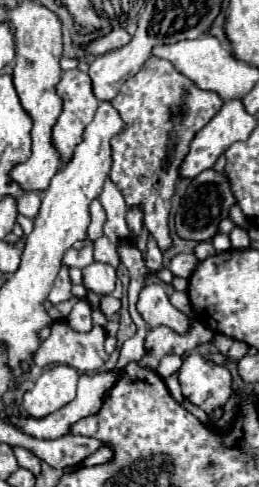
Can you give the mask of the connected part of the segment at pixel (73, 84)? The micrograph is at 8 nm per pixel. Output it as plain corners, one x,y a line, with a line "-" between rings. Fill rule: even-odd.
77,68
75,70
65,70
61,74
59,84
55,86
57,96
63,100
63,112
59,114
59,118
57,118
57,122
55,122
55,126
51,130
51,142
53,142
55,150
57,150
57,154
61,156
63,164
69,162
69,158
73,156
73,150
81,142
81,134
83,134
85,126
93,120
93,114
95,114
95,110
99,106
99,100
95,98
91,88
93,88
93,84
91,84
89,74
77,70

